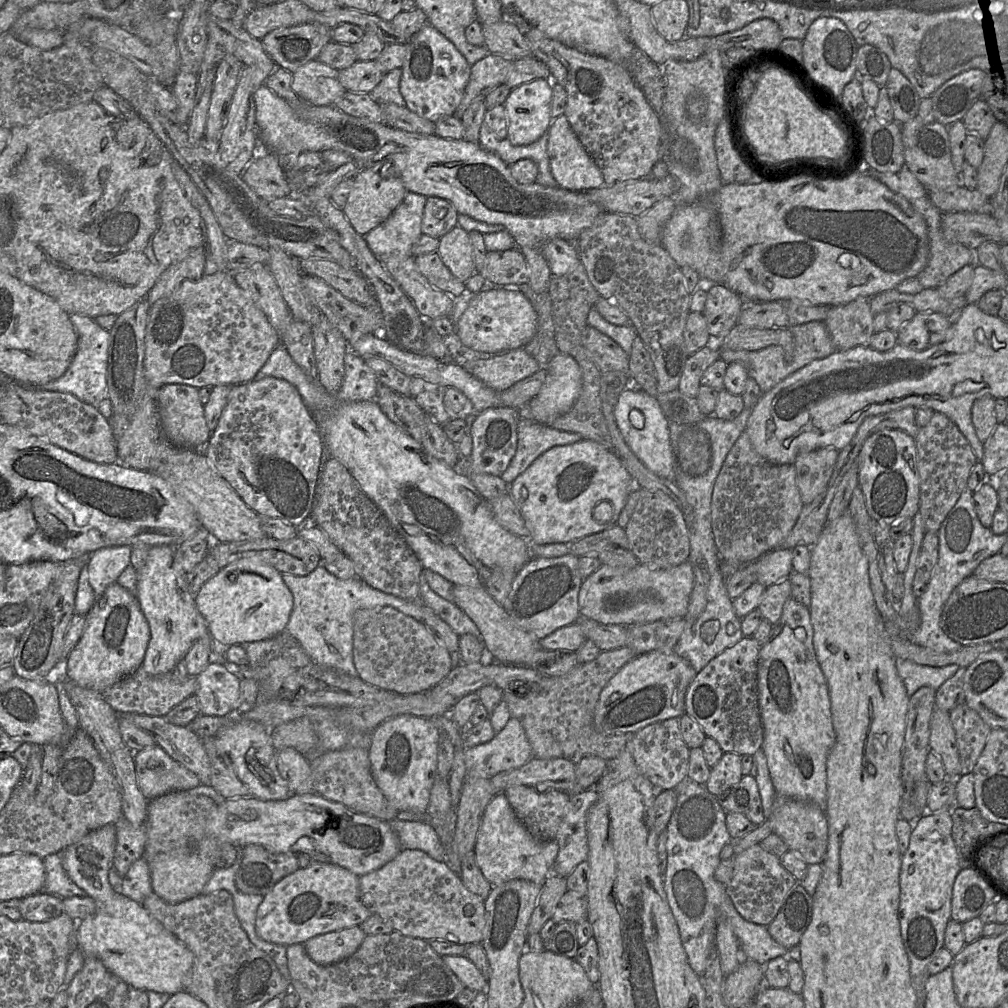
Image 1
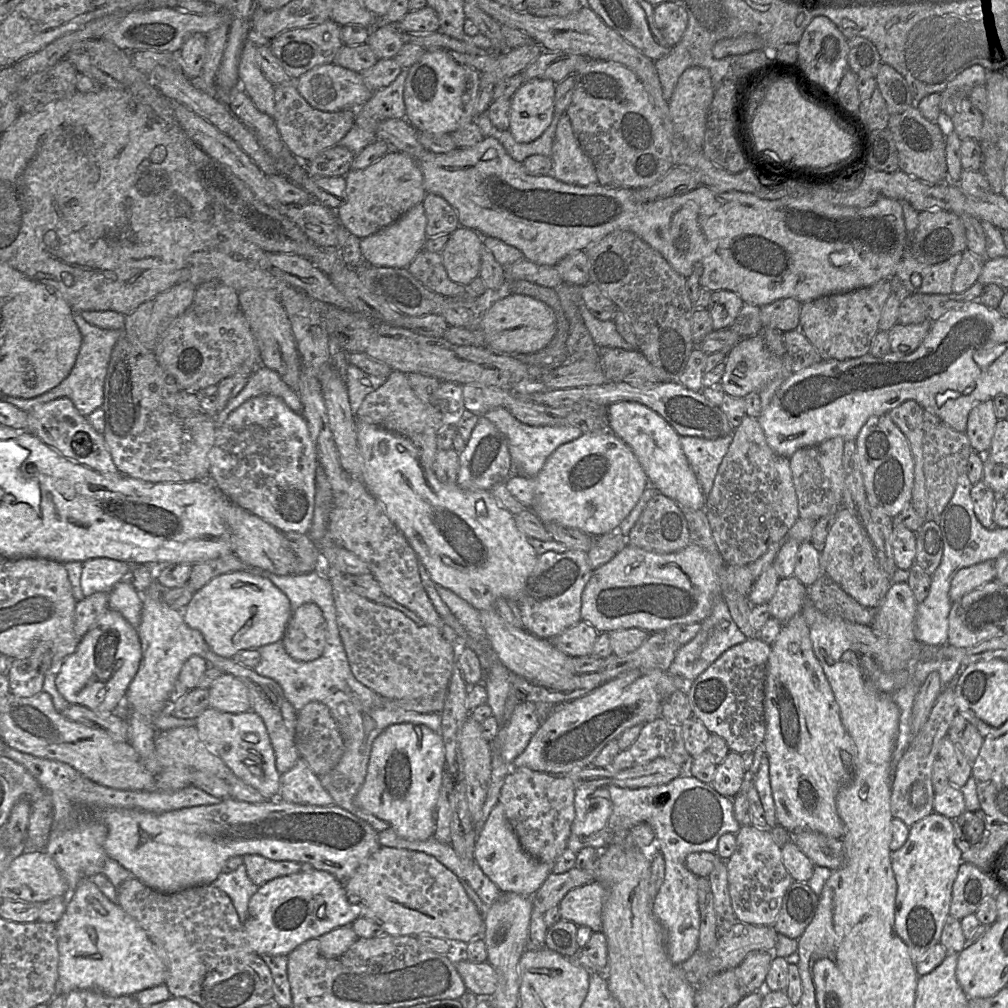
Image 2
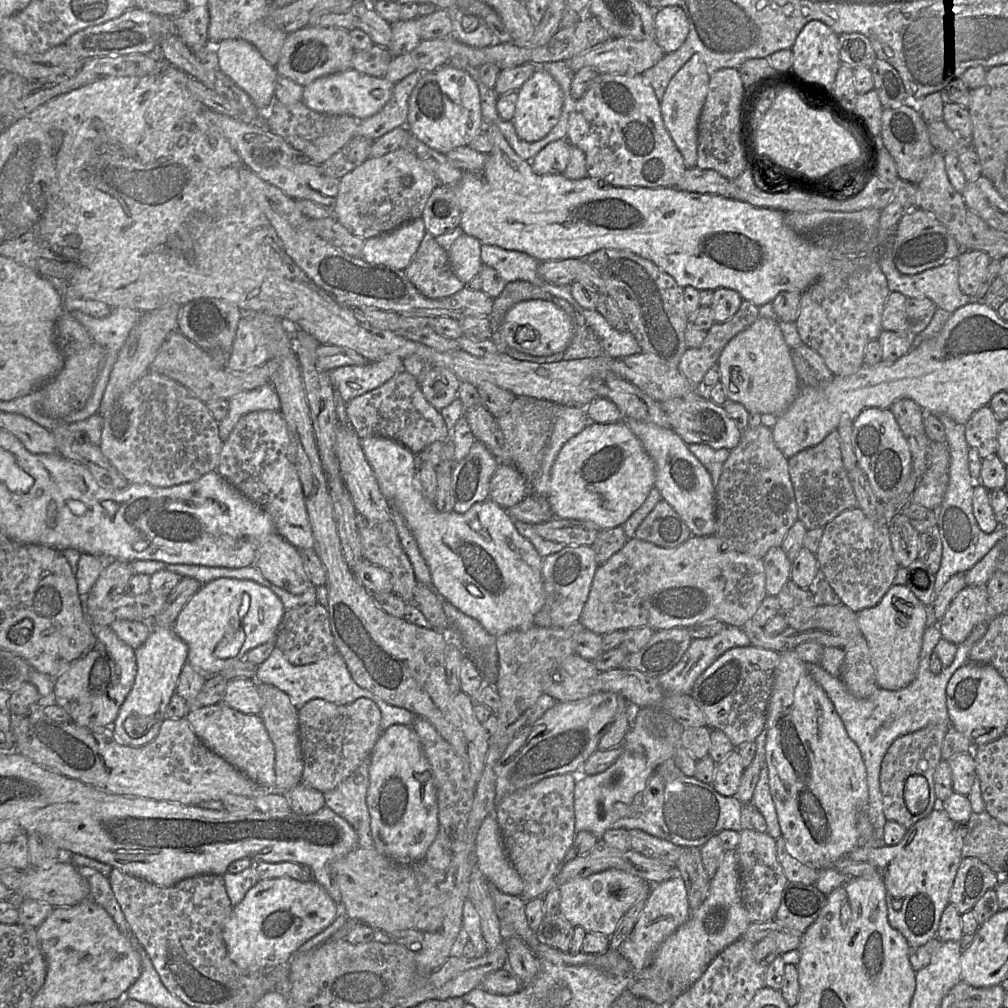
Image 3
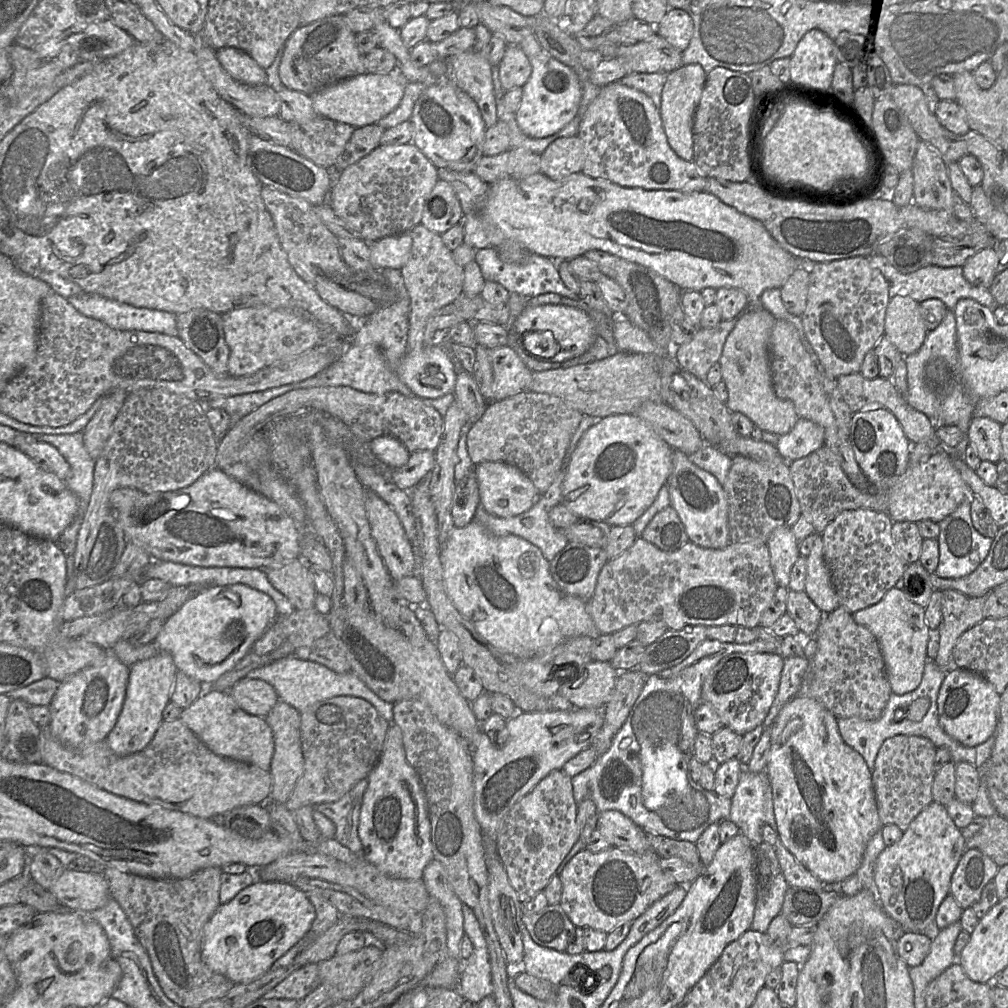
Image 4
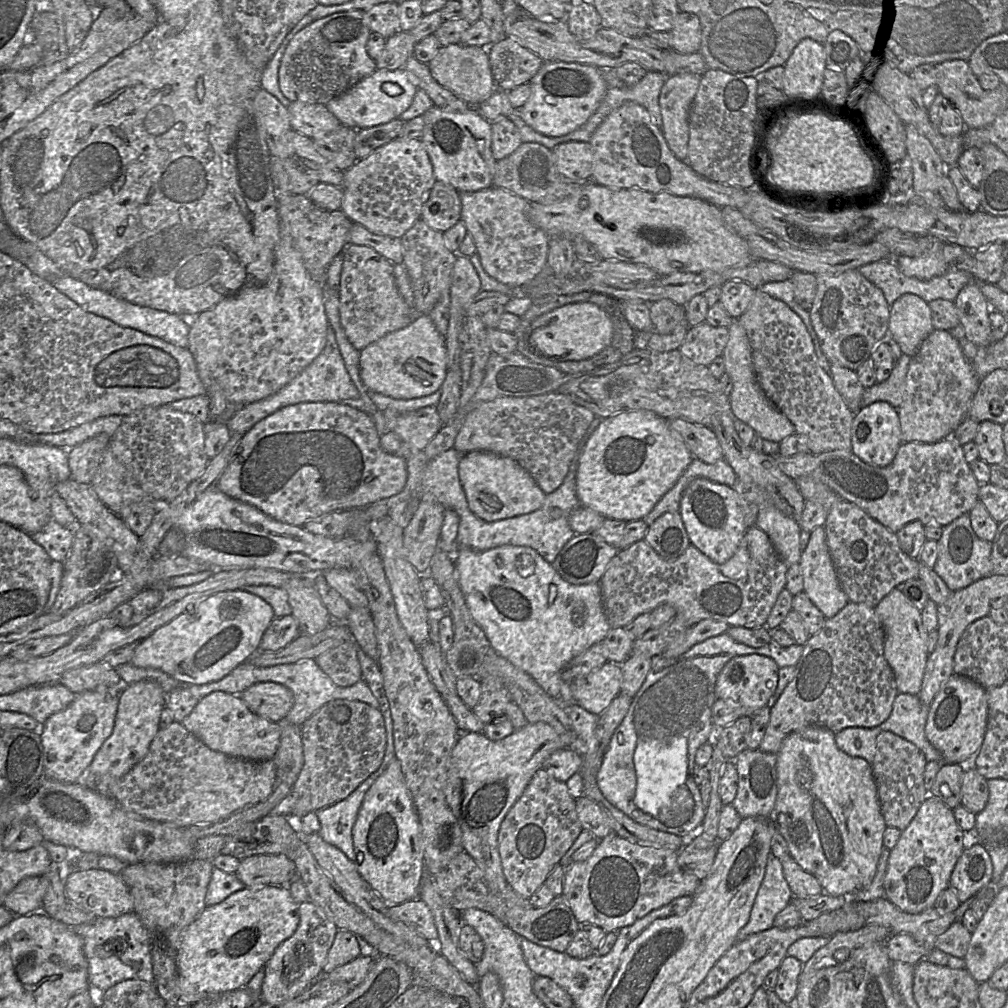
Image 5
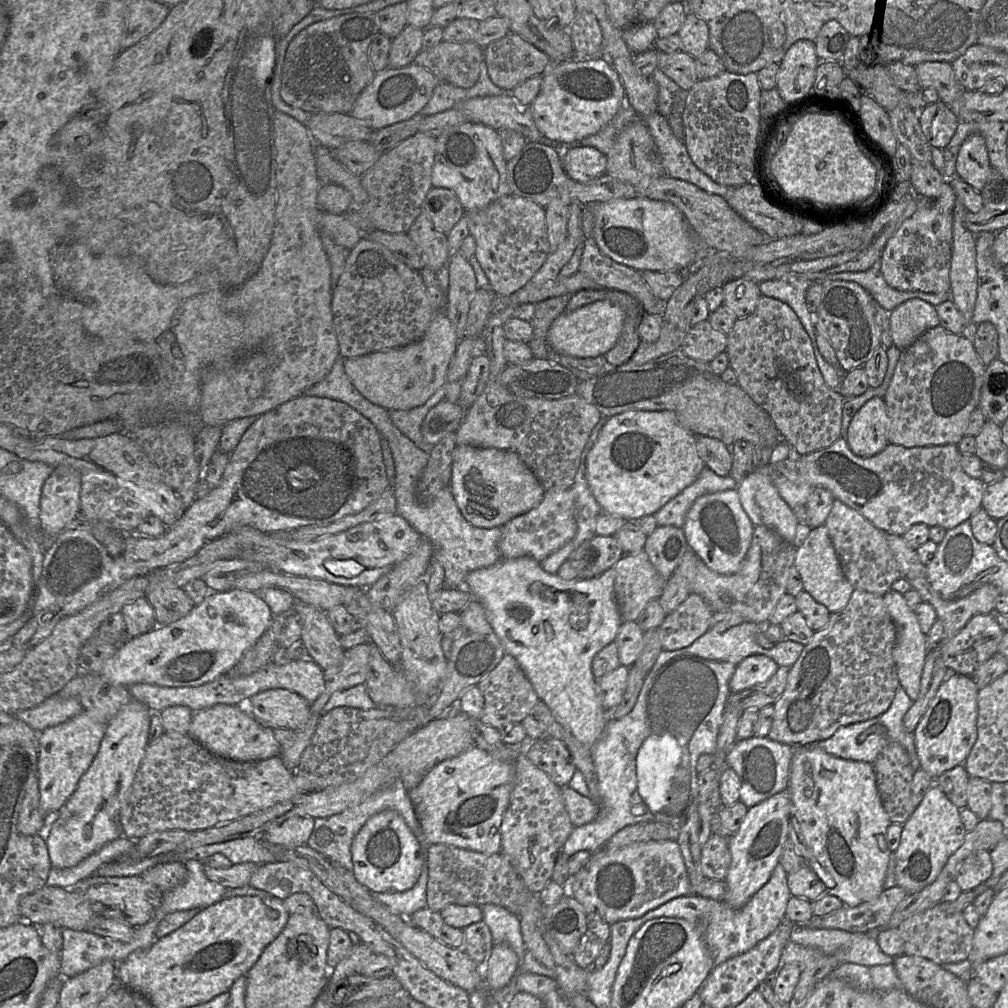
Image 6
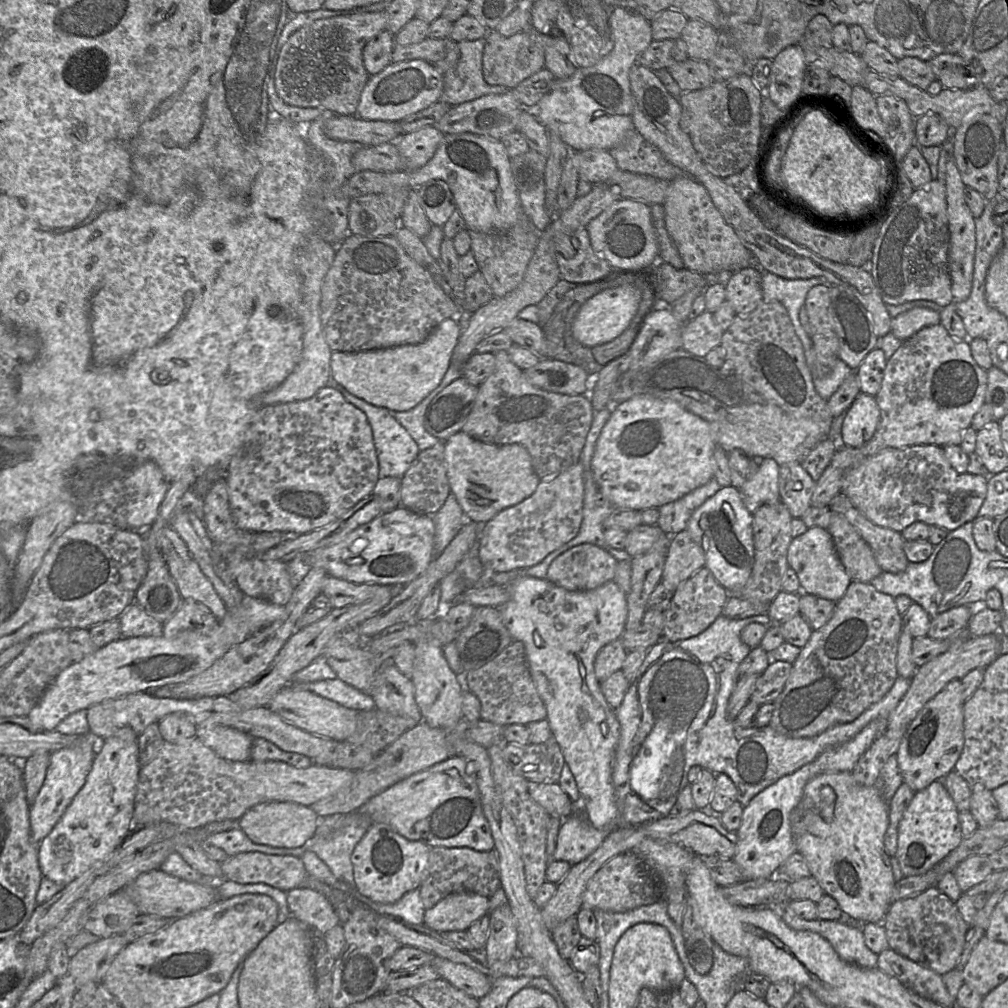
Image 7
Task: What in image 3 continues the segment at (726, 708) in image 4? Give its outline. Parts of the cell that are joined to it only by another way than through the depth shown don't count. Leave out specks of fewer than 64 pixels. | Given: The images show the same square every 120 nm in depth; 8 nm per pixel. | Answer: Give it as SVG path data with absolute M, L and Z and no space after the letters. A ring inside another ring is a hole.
M753 645L735 647L721 655L694 683L691 694L705 716L706 726L723 731L732 741L735 749L745 742L754 742L761 732L767 729L768 705L779 660L780 653L774 650Z

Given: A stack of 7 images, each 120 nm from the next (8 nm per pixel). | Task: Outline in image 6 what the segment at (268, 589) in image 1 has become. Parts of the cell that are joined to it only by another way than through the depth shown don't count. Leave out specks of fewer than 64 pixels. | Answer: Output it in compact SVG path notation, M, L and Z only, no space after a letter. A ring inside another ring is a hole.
M230 589L210 592L188 615L165 626L127 638L117 646L100 675L114 685L146 683L168 687L195 687L215 680L236 665L268 628L273 615L253 591Z

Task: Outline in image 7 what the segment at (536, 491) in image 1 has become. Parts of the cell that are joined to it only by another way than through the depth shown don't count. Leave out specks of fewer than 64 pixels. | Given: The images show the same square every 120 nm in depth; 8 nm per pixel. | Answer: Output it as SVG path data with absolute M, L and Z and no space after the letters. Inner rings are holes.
M636 395L614 405L591 462L601 493L616 507L643 511L676 501L714 478L717 445L707 421L675 401ZM463 431L445 442L446 474L450 491L463 509L466 520L484 525L501 510L531 496L540 482L528 450L520 444L496 445L476 440Z

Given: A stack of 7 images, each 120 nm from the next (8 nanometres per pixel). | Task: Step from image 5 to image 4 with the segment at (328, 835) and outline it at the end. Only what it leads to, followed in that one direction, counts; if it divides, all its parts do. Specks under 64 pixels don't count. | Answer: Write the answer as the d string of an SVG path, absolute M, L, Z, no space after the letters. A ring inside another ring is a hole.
M361 779L338 801L315 806L317 811L334 823L336 828L334 839L356 855L362 855L363 849L358 836L358 825L367 787L368 779Z

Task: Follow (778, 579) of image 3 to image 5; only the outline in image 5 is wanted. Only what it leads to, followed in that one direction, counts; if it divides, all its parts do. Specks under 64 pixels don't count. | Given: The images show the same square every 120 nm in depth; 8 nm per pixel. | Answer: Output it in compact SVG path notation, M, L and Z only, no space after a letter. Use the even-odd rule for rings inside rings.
M768 506L759 511L755 526L769 536L779 556L788 566L799 563L802 554L799 523L777 508Z

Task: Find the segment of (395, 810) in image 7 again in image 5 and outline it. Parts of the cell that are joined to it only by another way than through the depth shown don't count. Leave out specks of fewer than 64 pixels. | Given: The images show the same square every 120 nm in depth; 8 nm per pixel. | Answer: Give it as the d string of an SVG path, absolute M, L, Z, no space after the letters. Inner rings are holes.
M545 722L528 723L499 741L488 739L482 732L462 733L454 746L448 761L445 799L460 825L464 851L483 870L485 880L494 893L501 894L508 887L498 849L498 833L503 819L522 795L535 772L543 767L545 760L558 749L574 747L582 752L583 757L583 744L575 732L559 734Z

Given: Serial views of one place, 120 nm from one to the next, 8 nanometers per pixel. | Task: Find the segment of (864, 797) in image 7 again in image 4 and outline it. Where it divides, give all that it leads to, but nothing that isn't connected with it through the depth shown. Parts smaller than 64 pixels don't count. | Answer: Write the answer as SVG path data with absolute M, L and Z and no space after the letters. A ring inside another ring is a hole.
M796 695L788 701L778 713L771 726L771 750L766 767L770 779L774 814L777 832L782 844L795 857L795 859L815 875L822 883L841 883L859 868L868 842L878 830L884 826L878 815L878 808L872 782L872 772L869 770L864 758L845 743L838 729L838 719L820 702Z

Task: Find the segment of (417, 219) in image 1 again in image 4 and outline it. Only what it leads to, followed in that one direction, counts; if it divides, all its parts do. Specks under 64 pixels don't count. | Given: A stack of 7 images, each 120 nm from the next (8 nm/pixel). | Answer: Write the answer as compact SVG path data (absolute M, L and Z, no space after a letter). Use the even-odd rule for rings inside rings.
M408 231L382 238L369 245L370 261L375 269L401 270L410 257L412 237Z

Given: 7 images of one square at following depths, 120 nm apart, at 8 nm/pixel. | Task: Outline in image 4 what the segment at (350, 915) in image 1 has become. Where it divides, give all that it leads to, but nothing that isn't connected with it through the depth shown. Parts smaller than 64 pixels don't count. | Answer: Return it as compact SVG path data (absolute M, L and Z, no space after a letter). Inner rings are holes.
M256 881L253 884L242 889L232 900L225 904L220 904L211 918L208 920L204 927L203 934L203 948L202 958L213 971L226 976L235 984L248 983L259 976L265 974L273 965L273 963L283 956L292 946L294 946L304 935L309 931L314 919L315 919L315 908L309 900L307 894L296 888L289 882L264 882Z

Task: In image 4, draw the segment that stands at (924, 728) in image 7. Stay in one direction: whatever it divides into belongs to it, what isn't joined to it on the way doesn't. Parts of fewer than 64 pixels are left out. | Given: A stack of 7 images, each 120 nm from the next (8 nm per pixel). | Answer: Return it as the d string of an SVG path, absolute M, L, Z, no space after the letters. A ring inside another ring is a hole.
M964 669L948 671L937 698L939 724L950 737L965 747L976 747L991 736L997 728L1000 694L979 674Z

